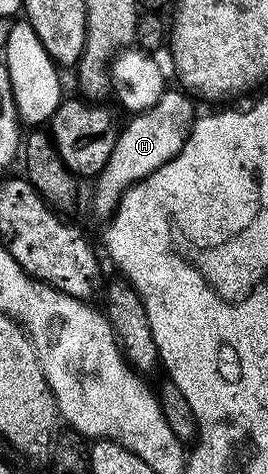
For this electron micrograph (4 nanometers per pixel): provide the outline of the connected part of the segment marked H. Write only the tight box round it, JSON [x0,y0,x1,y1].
[92,87,197,218]

